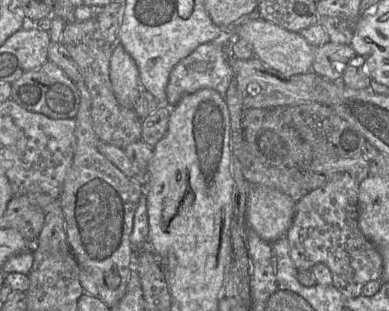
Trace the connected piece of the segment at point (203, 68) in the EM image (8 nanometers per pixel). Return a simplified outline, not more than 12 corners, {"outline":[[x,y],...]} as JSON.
{"outline":[[215,39],[179,61],[168,107],[204,88],[225,98],[234,77],[226,44]]}

